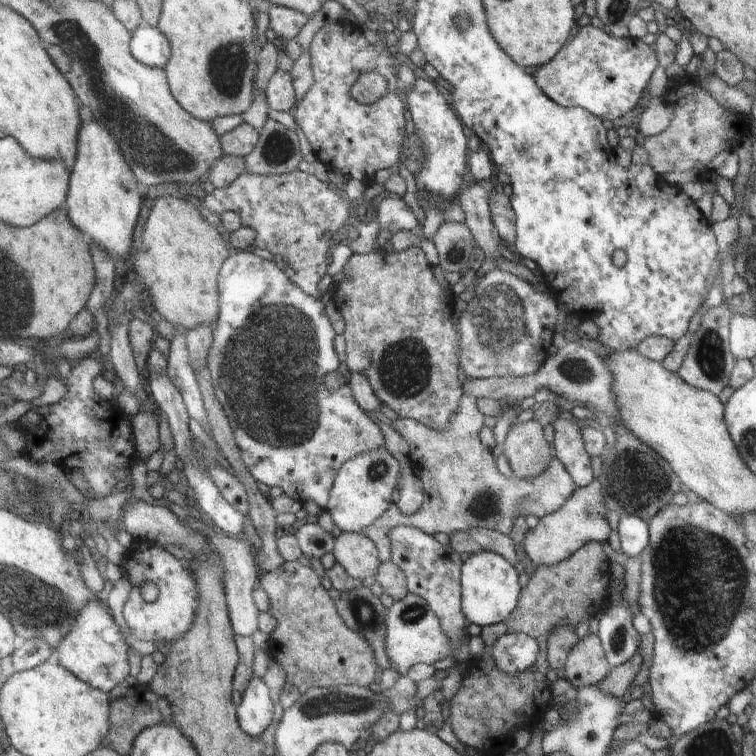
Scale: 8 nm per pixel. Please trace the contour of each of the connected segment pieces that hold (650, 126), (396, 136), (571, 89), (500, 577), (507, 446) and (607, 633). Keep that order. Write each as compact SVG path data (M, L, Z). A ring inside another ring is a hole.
M652 96L643 111L639 116L637 127L643 138L664 132L673 117L669 102L664 102L662 96Z
M357 24L324 25L314 35L308 50L314 84L298 108L290 113L328 169L338 168L347 178L364 184L370 182L378 170L396 166L406 126L406 104L396 94L394 60L386 47L383 42L373 45L364 40ZM370 71L376 71L387 80L387 93L375 103L363 105L352 95L352 88L365 72Z
M587 25L576 30L574 40L565 44L556 58L533 73L536 85L563 107L582 107L602 119L616 120L630 112L642 96L658 60L650 46L632 36L618 38Z
M480 551L470 555L461 568L461 607L465 617L472 624L485 627L502 623L518 606L518 572L511 562L490 551Z
M533 419L513 426L502 446L503 455L518 479L542 475L552 461L542 426Z
M616 602L600 618L598 636L611 667L628 662L639 649L640 635L632 625L633 617L626 603Z

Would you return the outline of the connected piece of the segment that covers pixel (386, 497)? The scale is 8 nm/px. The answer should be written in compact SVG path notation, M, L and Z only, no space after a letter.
M384 446L382 449L374 449L365 452L364 455L355 456L338 469L326 510L342 532L360 533L390 508L392 492L396 488L396 480L399 480L398 463Z

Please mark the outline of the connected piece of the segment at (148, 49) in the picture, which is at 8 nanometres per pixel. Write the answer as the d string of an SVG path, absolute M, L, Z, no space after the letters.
M145 23L133 33L132 49L139 61L163 69L171 55L171 46L162 29Z

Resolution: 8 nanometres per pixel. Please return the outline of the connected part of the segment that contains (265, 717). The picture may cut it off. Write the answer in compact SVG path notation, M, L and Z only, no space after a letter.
M252 677L237 706L241 728L251 737L260 736L272 724L272 702L260 677Z

